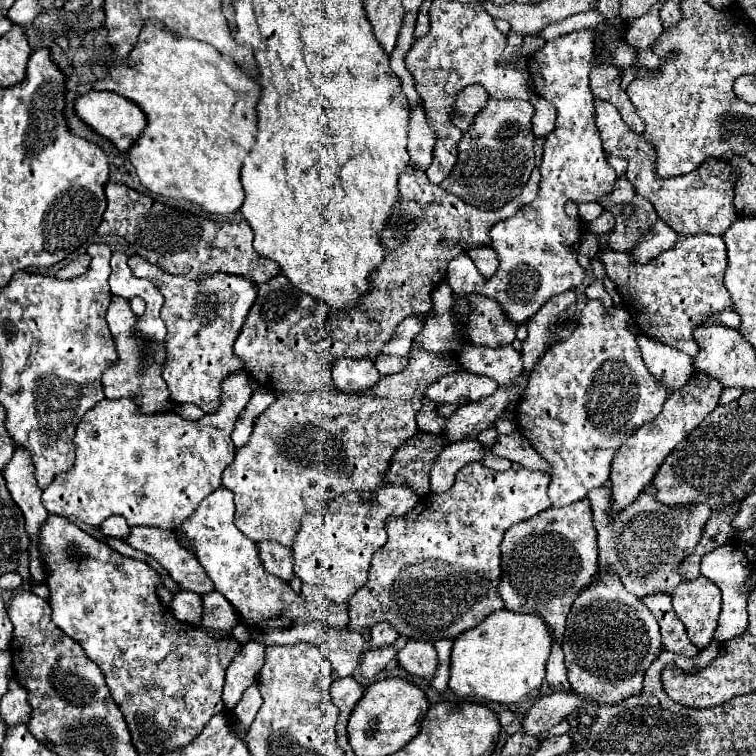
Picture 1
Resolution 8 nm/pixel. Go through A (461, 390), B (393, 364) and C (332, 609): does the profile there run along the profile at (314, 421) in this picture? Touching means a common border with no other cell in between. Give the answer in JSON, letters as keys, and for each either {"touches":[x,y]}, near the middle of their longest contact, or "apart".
{"A":{"touches":[439,379]},"B":{"touches":[398,370]},"C":{"touches":[233,515]}}

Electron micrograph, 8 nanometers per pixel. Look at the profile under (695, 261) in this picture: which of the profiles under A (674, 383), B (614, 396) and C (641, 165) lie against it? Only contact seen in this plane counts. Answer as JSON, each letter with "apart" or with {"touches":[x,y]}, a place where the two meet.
{"A":{"touches":[666,343]},"B":{"touches":[627,311]},"C":{"touches":[700,233]}}

